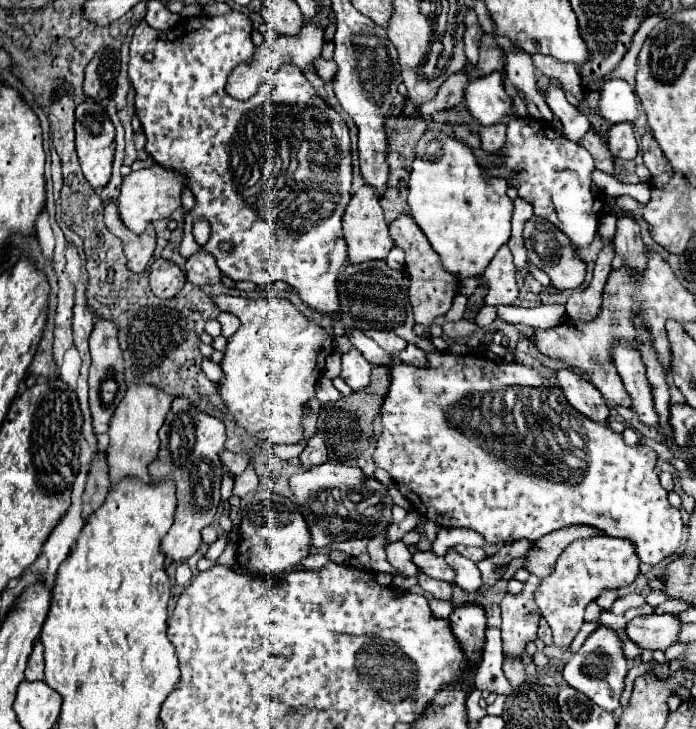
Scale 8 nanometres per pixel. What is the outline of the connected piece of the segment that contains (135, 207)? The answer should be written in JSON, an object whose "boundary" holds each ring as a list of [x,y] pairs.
{"boundary":[[[154,165],[148,169],[132,171],[122,181],[122,189],[120,189],[120,197],[118,197],[120,219],[134,233],[142,233],[148,223],[152,223],[156,219],[168,219],[176,209],[182,207],[182,191],[186,187],[188,187],[186,177],[164,165]]]}

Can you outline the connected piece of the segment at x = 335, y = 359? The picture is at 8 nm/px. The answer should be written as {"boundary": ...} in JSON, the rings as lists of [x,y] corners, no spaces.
{"boundary":[[[334,351],[328,359],[326,359],[326,375],[330,379],[338,377],[340,375],[340,369],[342,369],[342,353],[340,351]]]}

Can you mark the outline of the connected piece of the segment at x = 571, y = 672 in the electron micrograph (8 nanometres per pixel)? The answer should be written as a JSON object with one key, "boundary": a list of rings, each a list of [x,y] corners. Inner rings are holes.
{"boundary":[[[598,625],[598,629],[584,641],[580,651],[576,655],[572,655],[572,659],[564,665],[562,675],[570,687],[574,687],[576,691],[590,697],[596,705],[600,705],[602,709],[606,709],[610,713],[616,711],[620,707],[620,695],[624,691],[624,681],[628,675],[628,659],[624,655],[622,635],[616,633],[612,627]],[[598,653],[604,657],[604,663],[598,663],[598,657],[594,657]],[[594,659],[598,663],[596,667],[594,667]],[[598,671],[602,671],[602,675],[598,675]]]}

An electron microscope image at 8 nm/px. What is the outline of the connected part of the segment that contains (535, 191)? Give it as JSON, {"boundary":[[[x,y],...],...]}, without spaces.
{"boundary":[[[524,117],[508,123],[506,147],[500,153],[506,155],[506,163],[502,167],[488,167],[488,173],[508,179],[508,185],[516,187],[520,197],[534,205],[534,215],[540,217],[542,213],[544,219],[568,235],[574,247],[588,247],[596,237],[598,213],[604,207],[604,195],[590,179],[594,169],[590,151],[578,143],[570,143],[548,123]]]}

